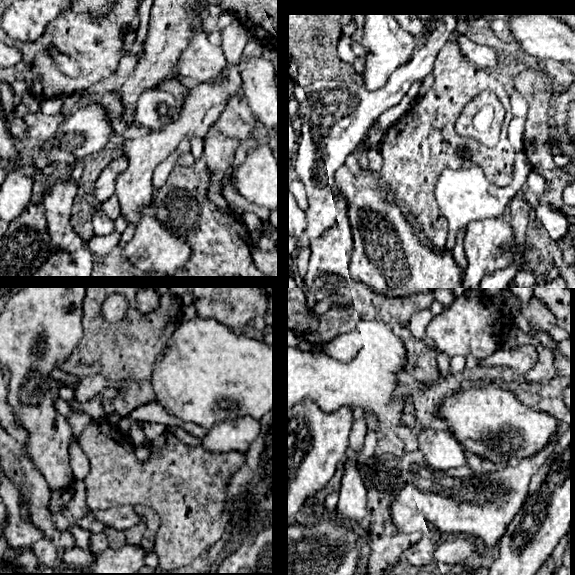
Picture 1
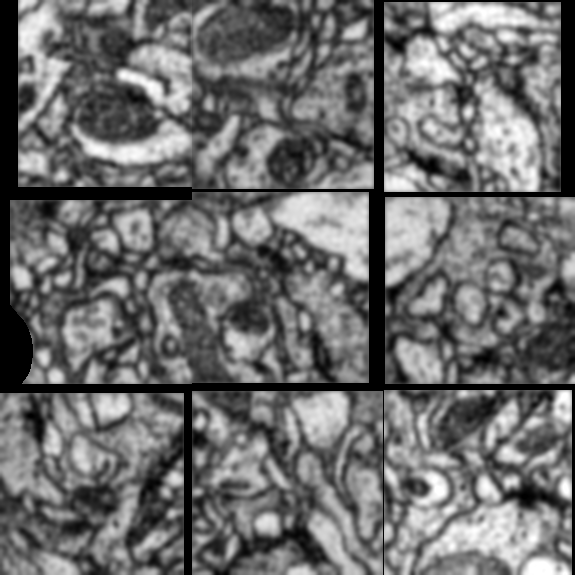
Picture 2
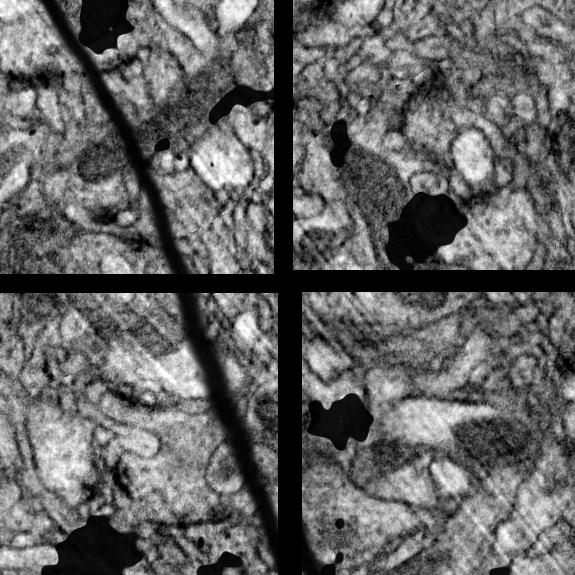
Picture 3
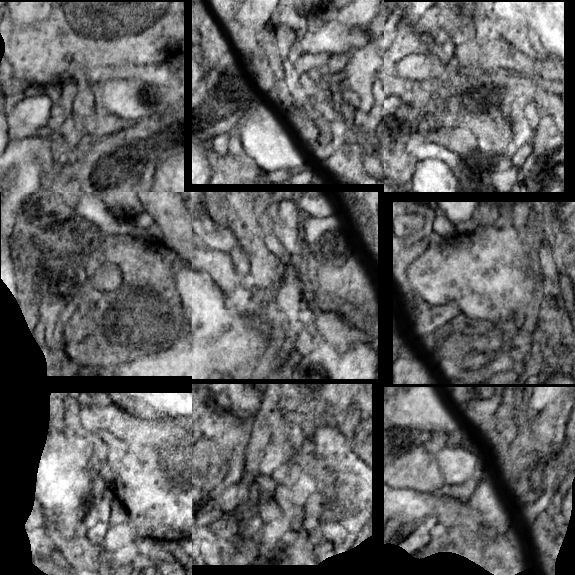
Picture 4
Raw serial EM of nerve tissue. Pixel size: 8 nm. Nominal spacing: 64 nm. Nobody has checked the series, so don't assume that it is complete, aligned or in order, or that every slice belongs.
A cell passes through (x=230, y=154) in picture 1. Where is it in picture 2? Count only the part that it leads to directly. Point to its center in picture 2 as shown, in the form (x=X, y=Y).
(x=364, y=483)

